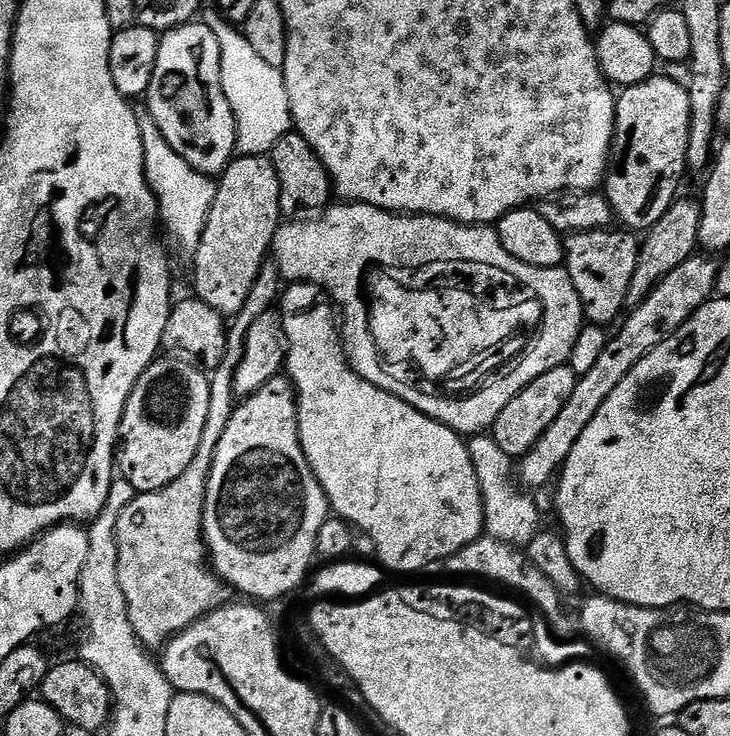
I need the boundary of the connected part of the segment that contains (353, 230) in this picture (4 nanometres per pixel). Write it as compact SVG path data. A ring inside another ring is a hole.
M336 202L323 209L315 218L296 218L291 222L281 223L272 240L271 255L285 281L315 284L327 295L329 292L344 307L344 316L348 321L345 322L344 328L342 327L342 347L348 363L357 374L374 386L402 398L422 414L442 422L468 438L475 432L487 433L498 418L498 414L506 410L506 402L510 402L510 398L514 398L523 388L530 386L534 378L542 378L542 374L546 374L546 370L554 370L554 366L567 364L580 329L586 323L578 290L574 290L574 282L570 282L567 271L563 267L530 266L514 258L508 253L506 246L502 246L499 231L492 226L469 226L457 224L454 220L444 220L441 216L397 214L369 204ZM360 276L368 276L368 284L372 284L372 280L380 284L380 336L374 337L373 340L368 340L368 324L364 324L364 308L360 308L360 300L356 300L356 280L359 280Z

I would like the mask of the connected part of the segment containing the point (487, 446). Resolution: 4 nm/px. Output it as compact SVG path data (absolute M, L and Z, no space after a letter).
M491 434L476 436L467 441L470 462L474 462L474 474L478 474L478 486L484 503L484 530L498 542L517 546L528 545L541 531L540 508L535 495L529 494L514 475L513 457L498 447Z

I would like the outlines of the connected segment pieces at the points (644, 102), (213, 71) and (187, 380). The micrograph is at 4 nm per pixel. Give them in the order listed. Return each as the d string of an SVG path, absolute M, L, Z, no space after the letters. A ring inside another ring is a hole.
M653 74L648 79L638 82L637 84L627 85L623 89L624 93L619 93L616 102L616 132L612 135L612 150L608 161L608 170L602 185L602 191L608 197L608 204L611 206L615 219L620 220L625 229L628 230L647 230L654 226L654 222L658 222L658 218L662 218L662 214L666 214L666 210L670 210L670 206L678 199L676 192L680 188L680 179L683 178L684 172L688 168L688 143L690 142L690 98L688 97L688 89L683 83L680 84L676 80L671 80L668 76L660 76L661 74Z
M200 23L183 24L160 36L154 78L150 78L146 93L146 110L175 152L182 154L194 170L216 178L238 152L236 116L232 113L233 101L222 86L218 38L207 23Z
M176 359L180 360L153 360L138 378L122 414L114 464L122 479L130 482L138 494L162 490L170 486L174 478L182 478L182 474L186 474L186 466L194 462L194 454L198 454L198 442L202 442L202 430L206 430L212 389L209 373L187 359Z

